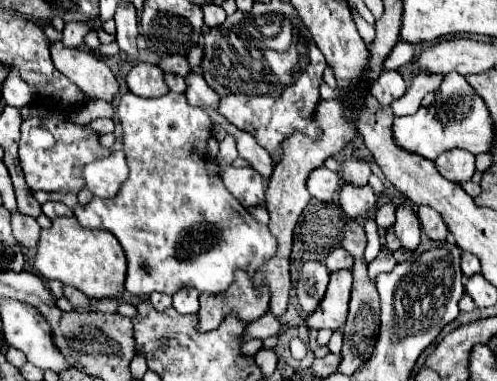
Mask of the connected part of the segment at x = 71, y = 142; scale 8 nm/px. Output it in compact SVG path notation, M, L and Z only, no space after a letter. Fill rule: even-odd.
M35 105L21 109L21 141L19 141L19 161L25 173L25 181L33 191L63 191L79 193L85 183L81 171L87 163L107 157L111 151L97 143L97 135L85 127L77 125L55 113L41 113Z

